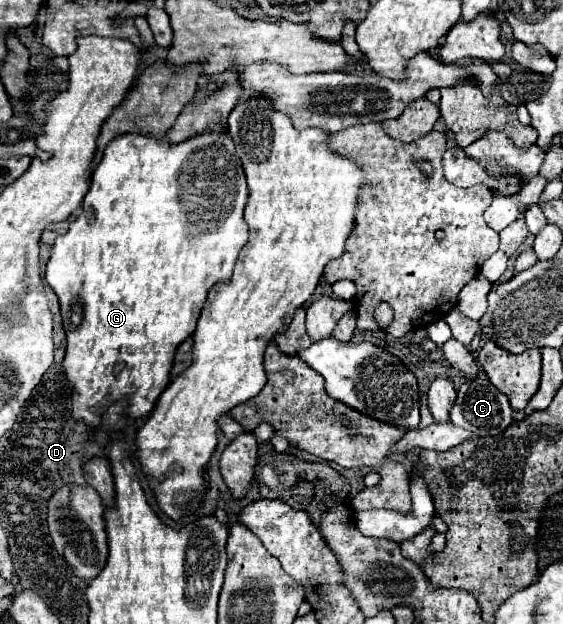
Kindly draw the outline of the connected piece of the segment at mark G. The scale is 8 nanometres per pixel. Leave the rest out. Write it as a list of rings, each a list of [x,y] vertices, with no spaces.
[[[124,134],[120,138],[114,138],[108,148],[104,150],[102,162],[96,166],[92,174],[92,184],[88,194],[82,202],[82,214],[76,218],[76,222],[70,224],[68,234],[58,236],[56,244],[52,248],[52,256],[46,264],[46,282],[52,286],[60,300],[60,310],[64,318],[64,330],[66,330],[66,356],[62,360],[62,372],[72,382],[72,416],[76,422],[84,422],[88,430],[96,430],[100,426],[100,418],[106,412],[106,408],[116,400],[128,400],[126,416],[130,418],[144,418],[152,412],[158,396],[164,392],[164,388],[170,382],[170,370],[174,362],[176,348],[194,334],[196,322],[200,318],[200,312],[204,308],[204,302],[218,282],[230,282],[232,268],[236,262],[236,256],[240,248],[248,240],[248,226],[244,222],[244,206],[248,200],[248,186],[246,176],[242,170],[242,162],[236,156],[234,142],[228,134],[198,134],[186,142],[180,142],[176,146],[170,146],[166,138],[152,138],[152,136],[140,136],[140,134]]]

